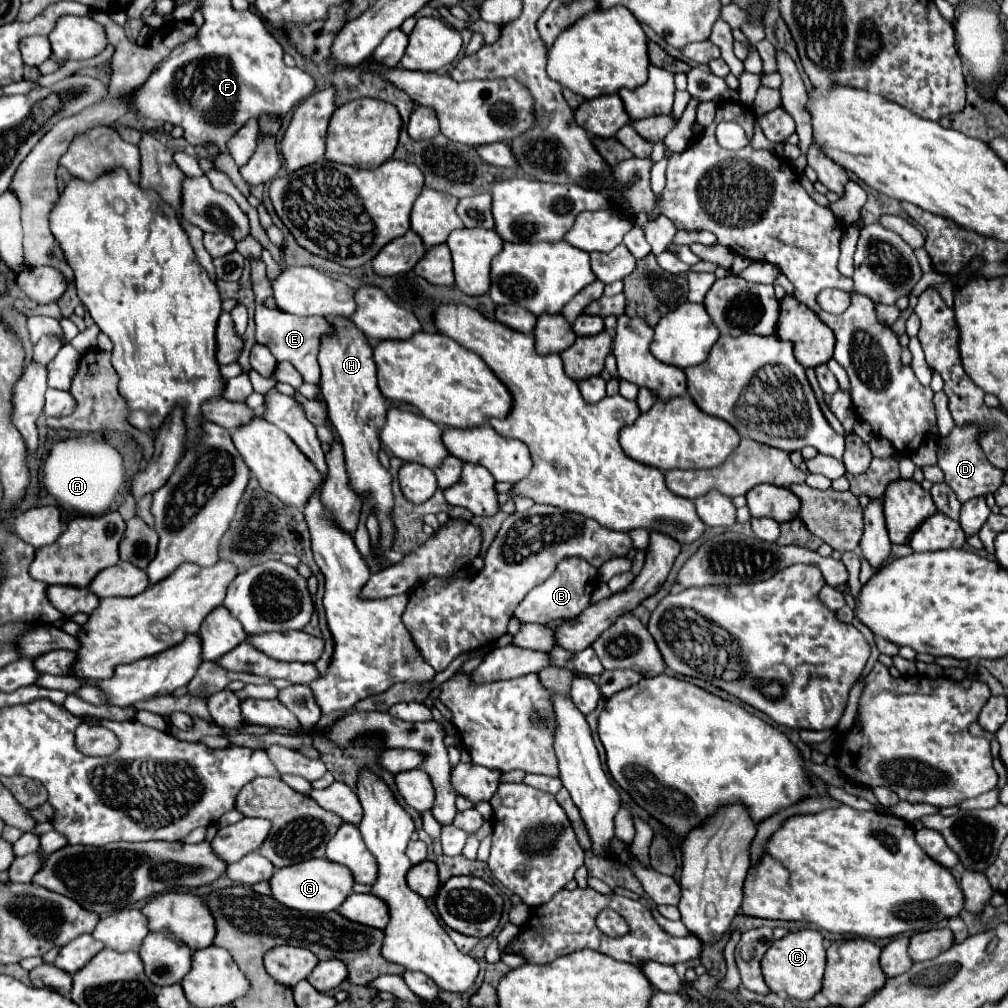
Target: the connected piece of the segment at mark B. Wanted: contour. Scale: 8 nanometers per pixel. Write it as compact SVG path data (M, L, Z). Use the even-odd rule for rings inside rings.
M563 559L555 573L541 583L539 587L533 587L535 591L529 591L529 595L525 595L525 599L517 605L513 617L519 623L549 623L549 621L557 621L557 619L573 619L577 617L591 599L593 589L597 587L597 569L591 567L587 561L583 559Z

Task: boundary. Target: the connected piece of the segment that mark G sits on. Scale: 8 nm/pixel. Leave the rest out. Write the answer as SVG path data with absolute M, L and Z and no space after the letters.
M309 859L295 865L289 865L285 869L277 869L273 873L273 879L269 879L271 897L277 899L277 903L297 909L297 911L313 911L313 913L329 913L335 911L351 893L353 887L353 875L347 867L329 863L327 859Z

